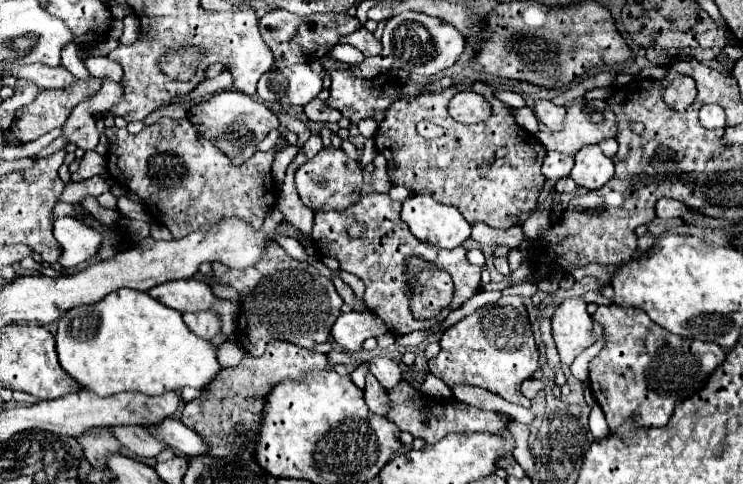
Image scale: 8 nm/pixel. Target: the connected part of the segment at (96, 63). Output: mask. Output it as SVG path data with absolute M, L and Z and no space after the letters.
M88 57L88 59L84 59L84 65L92 77L122 81L122 67L114 61L110 61L108 57Z

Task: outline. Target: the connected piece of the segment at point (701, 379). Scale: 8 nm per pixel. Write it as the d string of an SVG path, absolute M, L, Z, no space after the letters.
M600 305L592 317L602 323L606 343L590 361L590 389L606 415L610 433L626 421L638 427L664 427L674 407L698 393L714 369L726 359L726 353L718 345L678 337L656 325L636 307Z

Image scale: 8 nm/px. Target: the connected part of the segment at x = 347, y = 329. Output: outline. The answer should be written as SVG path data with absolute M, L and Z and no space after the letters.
M372 311L342 313L332 325L332 337L344 351L360 351L368 337L380 337L388 329L380 317Z

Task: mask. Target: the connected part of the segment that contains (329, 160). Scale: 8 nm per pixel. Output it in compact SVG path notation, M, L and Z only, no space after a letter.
M324 147L316 157L308 159L296 171L296 189L300 199L314 211L346 209L360 199L362 189L362 169L360 163L346 155L342 147Z

